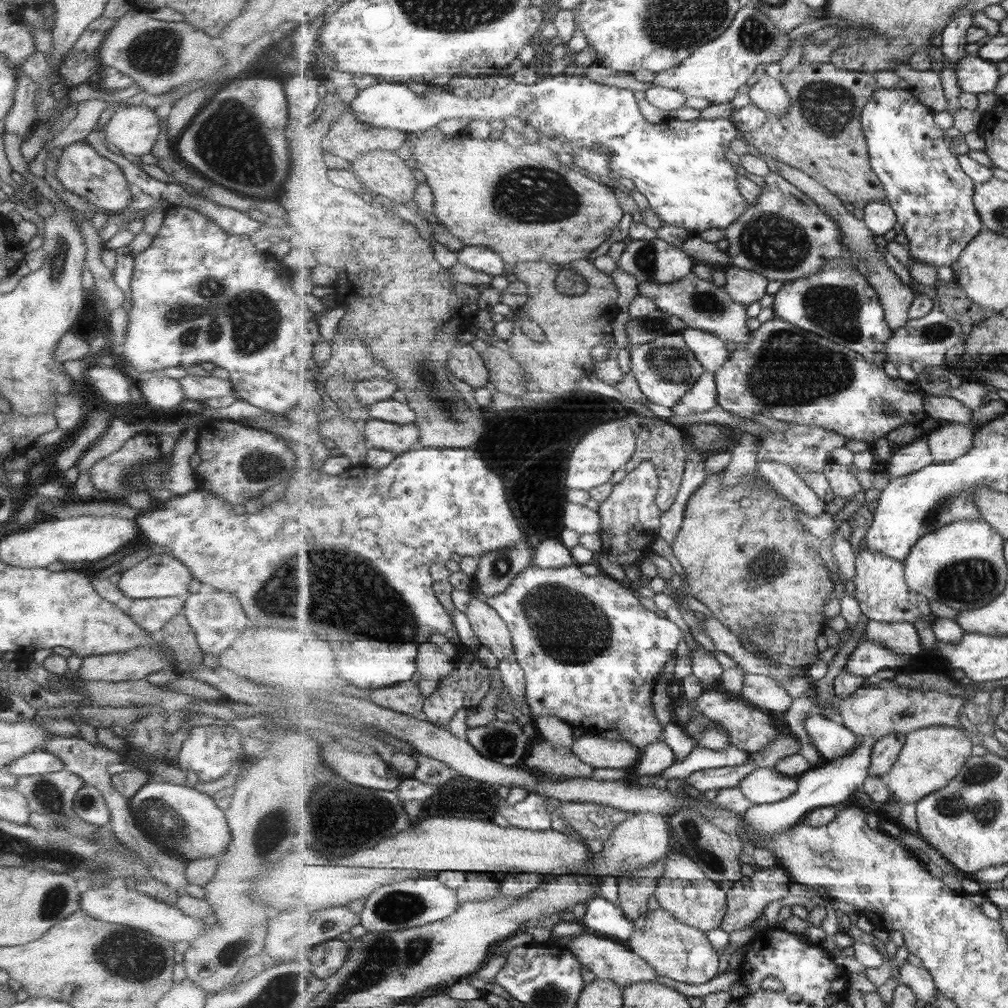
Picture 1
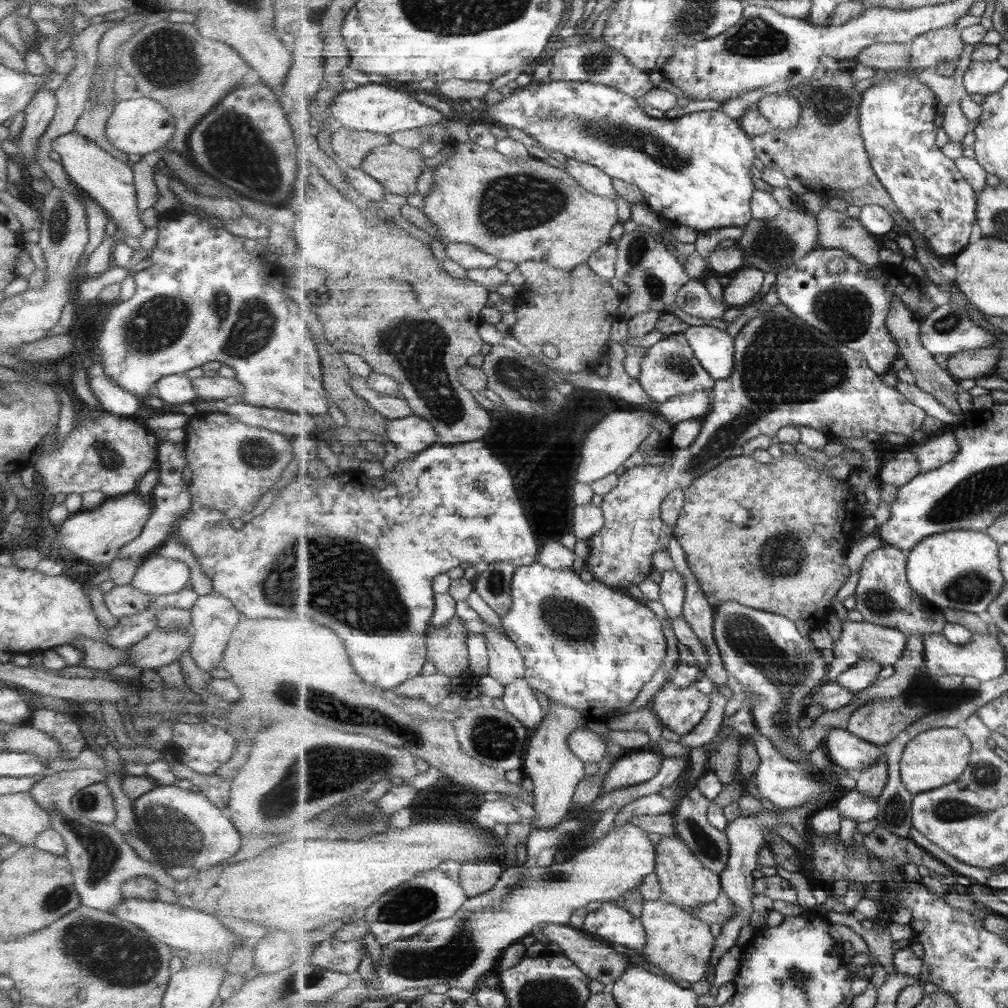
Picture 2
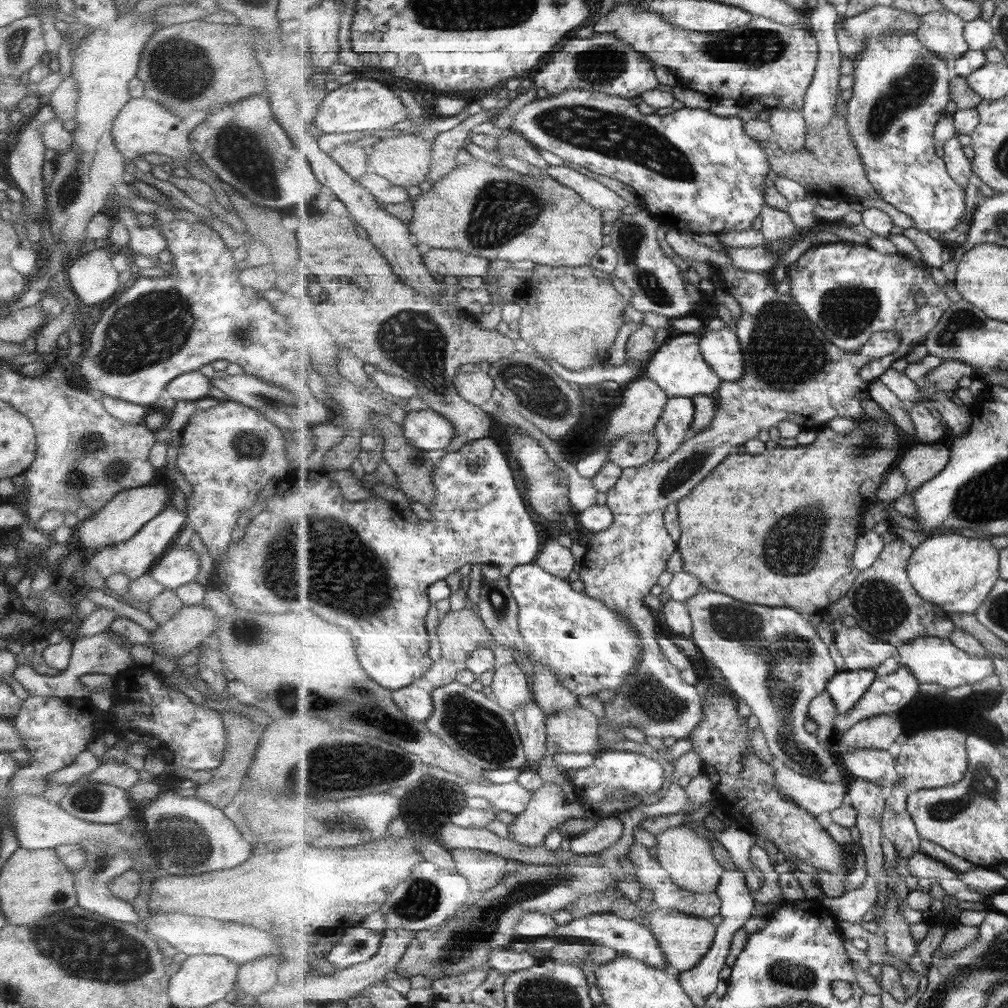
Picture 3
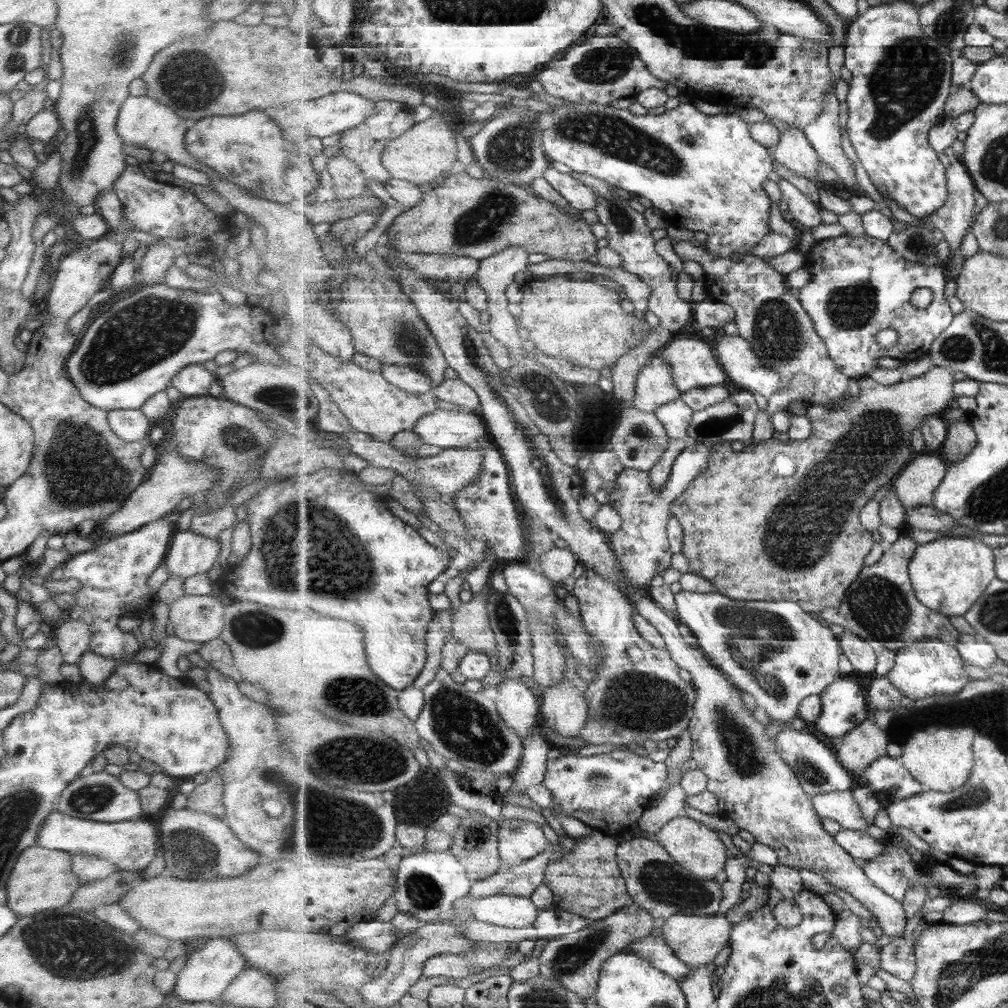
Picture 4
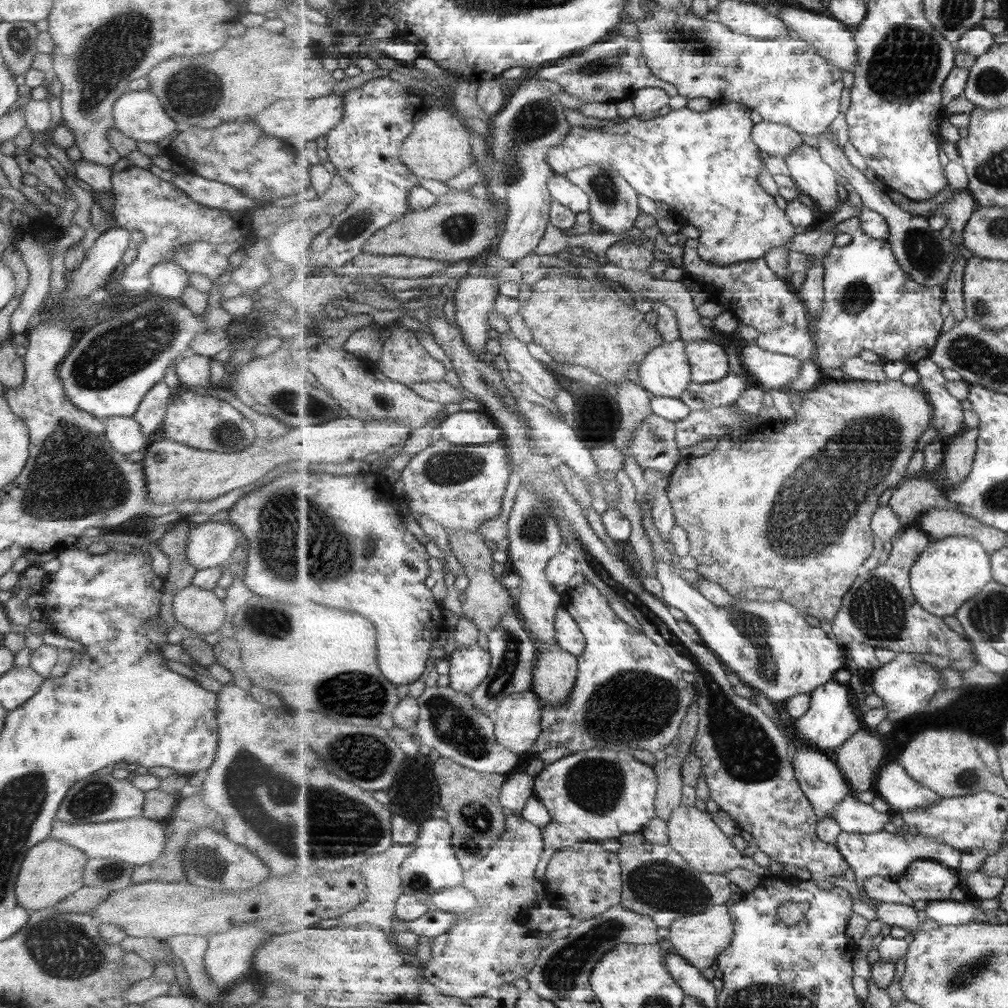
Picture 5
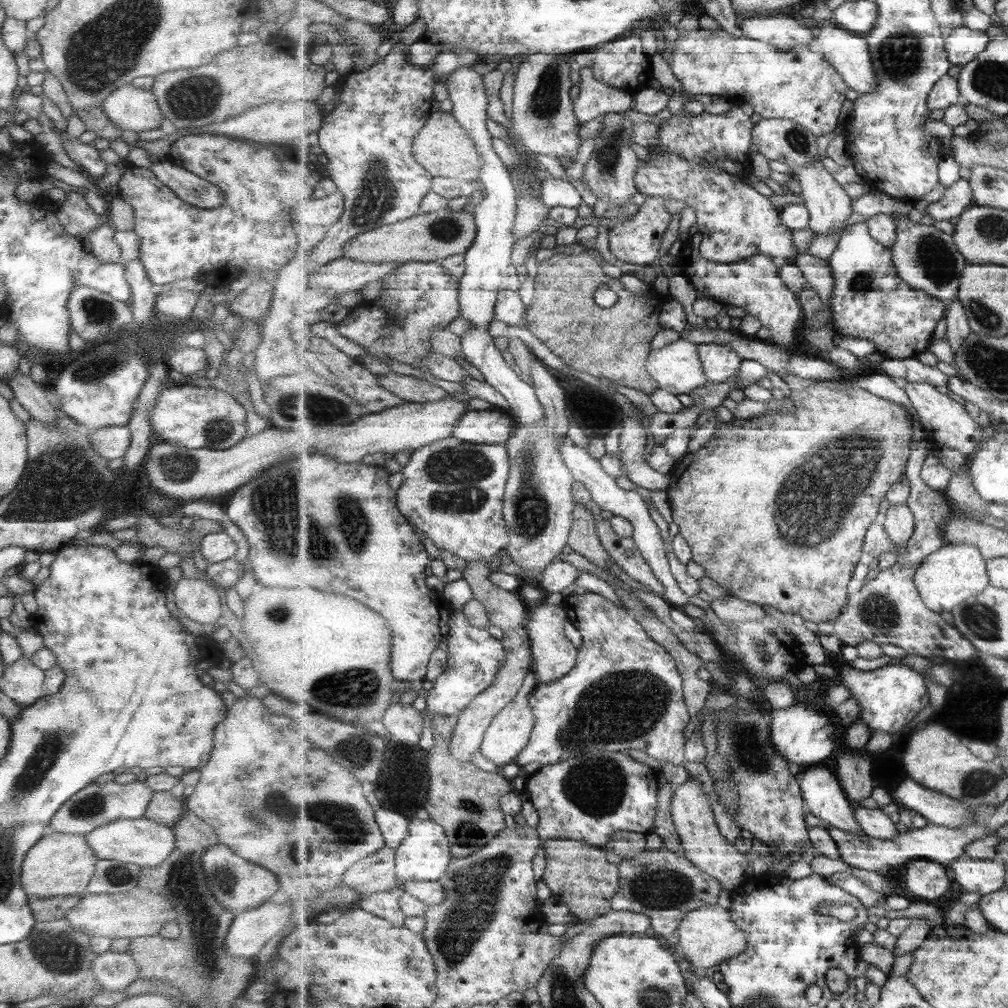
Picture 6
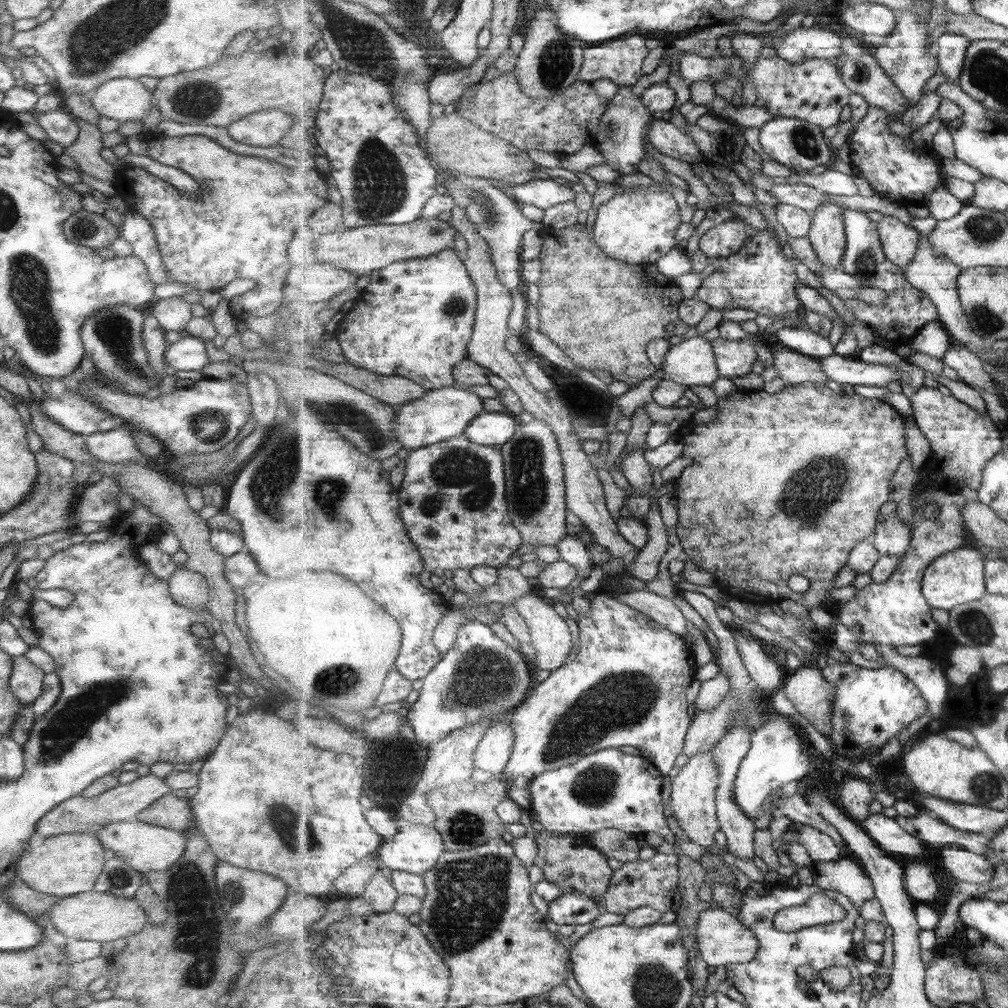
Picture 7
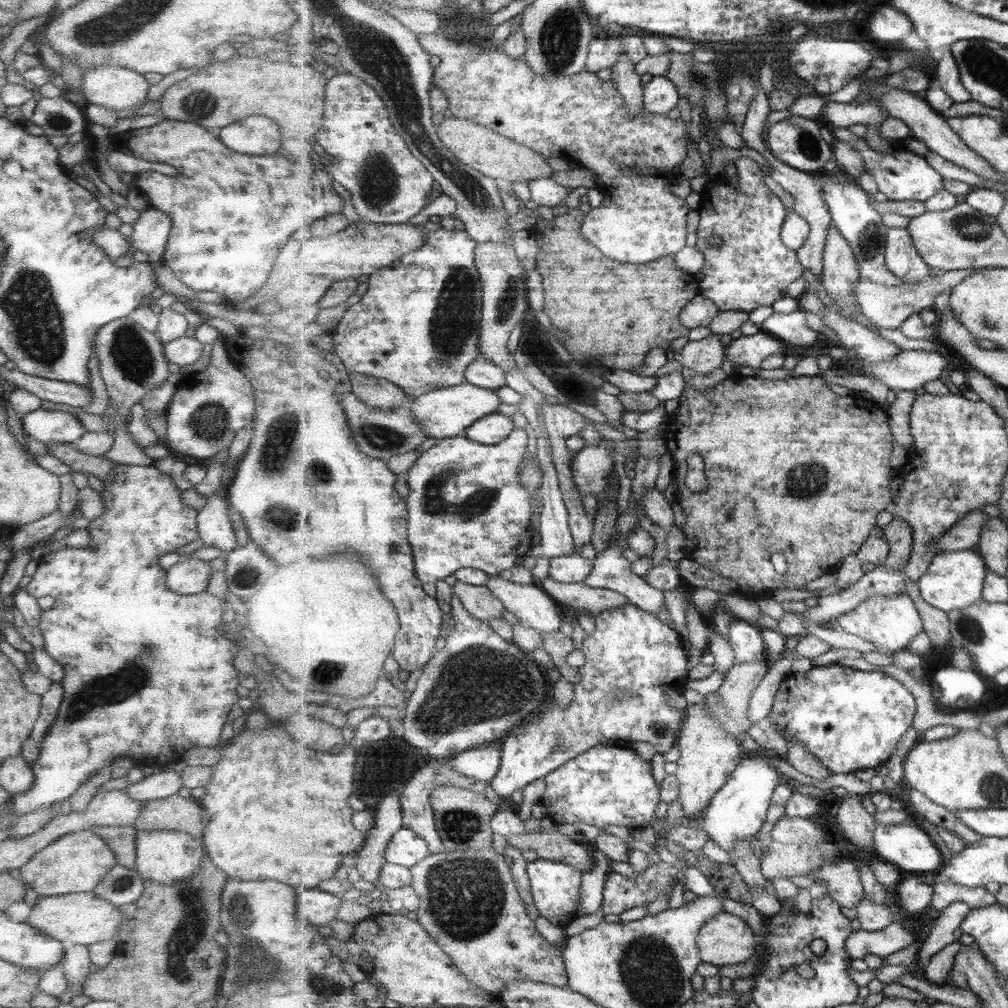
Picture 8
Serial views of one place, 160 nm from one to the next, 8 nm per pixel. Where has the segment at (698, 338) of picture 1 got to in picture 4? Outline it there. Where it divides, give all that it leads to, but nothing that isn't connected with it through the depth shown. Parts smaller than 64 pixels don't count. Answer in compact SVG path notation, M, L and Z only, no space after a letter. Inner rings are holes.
M739 334L722 335L718 343L717 340L715 340L714 349L722 365L726 368L730 380L735 384L751 392L757 392L765 398L769 398L769 396L780 390L782 386L782 376L774 368L767 366L759 356L757 356L756 350L746 338L743 338Z

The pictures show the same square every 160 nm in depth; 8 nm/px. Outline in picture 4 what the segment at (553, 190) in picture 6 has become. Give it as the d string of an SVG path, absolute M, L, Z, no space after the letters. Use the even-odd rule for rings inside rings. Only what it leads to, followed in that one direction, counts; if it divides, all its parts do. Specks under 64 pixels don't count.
M552 166L544 176L577 210L593 210L600 203L598 194L590 186L569 173L559 172Z

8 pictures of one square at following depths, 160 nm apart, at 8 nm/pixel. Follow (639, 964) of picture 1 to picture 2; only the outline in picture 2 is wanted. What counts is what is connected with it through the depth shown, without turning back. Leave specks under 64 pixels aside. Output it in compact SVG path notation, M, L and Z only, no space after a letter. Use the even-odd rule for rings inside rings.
M543 923L542 934L549 942L556 943L562 949L562 953L578 964L579 968L588 974L590 979L603 983L607 988L612 987L629 966L633 966L624 954L615 952L611 944L589 936L583 930L572 928L569 925Z

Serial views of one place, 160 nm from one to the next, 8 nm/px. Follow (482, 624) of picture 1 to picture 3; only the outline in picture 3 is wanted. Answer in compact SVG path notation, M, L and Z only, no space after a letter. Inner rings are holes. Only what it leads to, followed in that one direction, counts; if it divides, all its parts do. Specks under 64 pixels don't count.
M517 662L507 663L494 671L491 682L494 699L505 710L512 713L524 704L534 700L529 679L525 676L523 668Z

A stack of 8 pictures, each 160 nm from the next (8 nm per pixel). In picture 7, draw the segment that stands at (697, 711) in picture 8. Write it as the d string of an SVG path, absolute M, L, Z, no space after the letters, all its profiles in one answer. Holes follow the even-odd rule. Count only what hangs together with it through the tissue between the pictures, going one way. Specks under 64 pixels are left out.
M714 749L699 751L688 759L679 774L671 782L670 805L673 816L688 840L701 846L715 844L715 832L722 830L718 819L718 789L720 788L720 766L716 761Z

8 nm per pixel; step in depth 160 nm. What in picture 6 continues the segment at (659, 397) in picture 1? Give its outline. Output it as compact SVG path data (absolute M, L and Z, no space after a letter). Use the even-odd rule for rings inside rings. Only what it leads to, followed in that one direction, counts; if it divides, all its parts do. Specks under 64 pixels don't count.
M700 344L700 355L710 382L724 383L738 376L744 358L731 346Z

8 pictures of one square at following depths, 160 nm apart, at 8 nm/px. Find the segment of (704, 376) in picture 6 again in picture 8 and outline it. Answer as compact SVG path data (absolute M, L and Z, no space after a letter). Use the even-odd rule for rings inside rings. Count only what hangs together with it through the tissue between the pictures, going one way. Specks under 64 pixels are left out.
M711 332L704 339L688 341L676 357L683 363L684 368L707 374L723 366L725 355L726 348L721 342L721 335Z

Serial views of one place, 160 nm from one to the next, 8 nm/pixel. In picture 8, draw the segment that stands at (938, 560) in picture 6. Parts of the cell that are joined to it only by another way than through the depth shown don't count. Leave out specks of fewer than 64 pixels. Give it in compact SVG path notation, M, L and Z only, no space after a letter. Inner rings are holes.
M973 550L940 552L927 569L927 574L919 579L917 585L922 598L931 606L948 613L954 612L954 610L969 608L983 599L988 570L982 555Z

